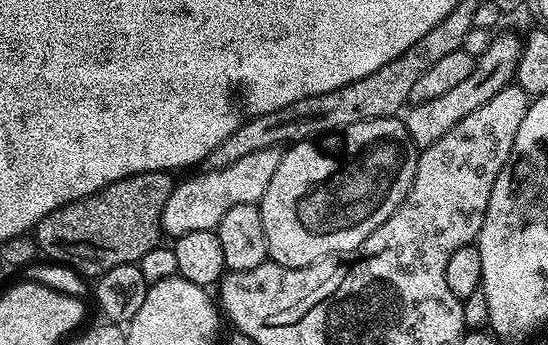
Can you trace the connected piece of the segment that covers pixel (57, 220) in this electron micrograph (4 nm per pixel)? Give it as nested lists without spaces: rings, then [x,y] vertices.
[[[165,171],[136,173],[51,211],[35,230],[38,250],[61,265],[86,273],[90,279],[111,271],[111,267],[140,263],[147,251],[162,244],[161,216],[175,184],[169,177]]]

